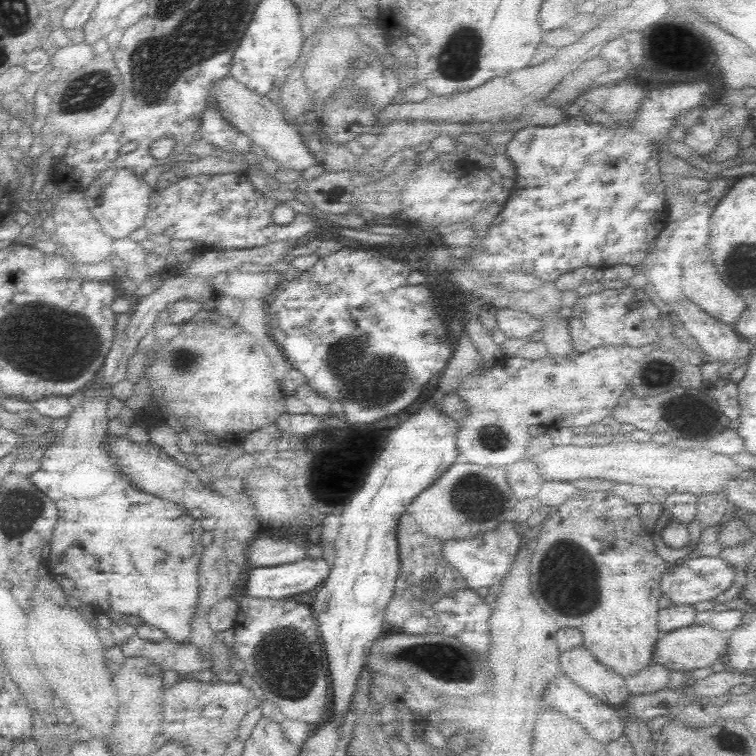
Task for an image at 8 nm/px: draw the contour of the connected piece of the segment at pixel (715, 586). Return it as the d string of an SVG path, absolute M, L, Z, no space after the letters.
M694 553L683 554L671 559L669 568L659 580L661 596L670 600L673 606L697 606L704 609L709 608L719 594L722 594L734 580L740 579L740 571L736 570L720 557L698 556Z

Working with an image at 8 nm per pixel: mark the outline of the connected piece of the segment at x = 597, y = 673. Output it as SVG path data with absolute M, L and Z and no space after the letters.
M583 644L559 649L558 664L564 676L609 705L619 705L630 695L625 678L598 661Z

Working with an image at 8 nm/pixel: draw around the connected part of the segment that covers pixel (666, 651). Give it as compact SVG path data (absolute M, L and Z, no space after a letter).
M701 619L696 624L677 628L661 634L654 642L651 652L651 662L659 664L669 671L689 672L698 675L723 665L727 647L727 634L718 632L714 627Z

